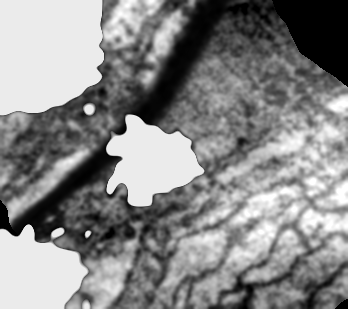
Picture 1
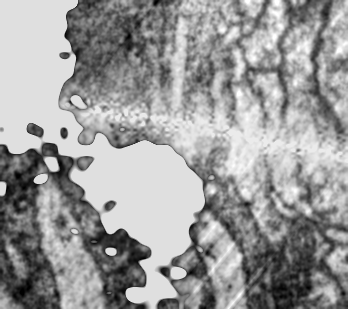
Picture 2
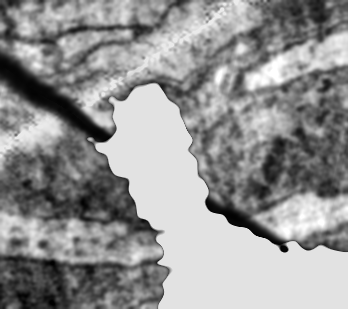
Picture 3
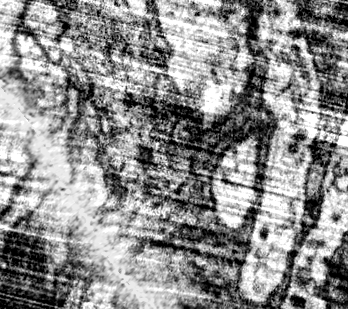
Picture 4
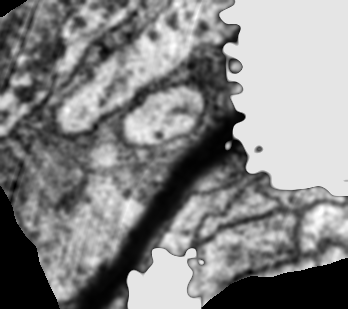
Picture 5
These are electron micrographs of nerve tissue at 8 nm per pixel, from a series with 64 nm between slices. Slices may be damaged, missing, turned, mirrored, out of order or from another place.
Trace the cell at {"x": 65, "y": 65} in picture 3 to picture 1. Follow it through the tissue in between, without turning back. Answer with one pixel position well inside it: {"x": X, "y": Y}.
{"x": 288, "y": 247}

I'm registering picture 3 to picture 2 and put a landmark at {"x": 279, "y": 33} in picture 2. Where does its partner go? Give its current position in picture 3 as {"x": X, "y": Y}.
{"x": 13, "y": 45}

